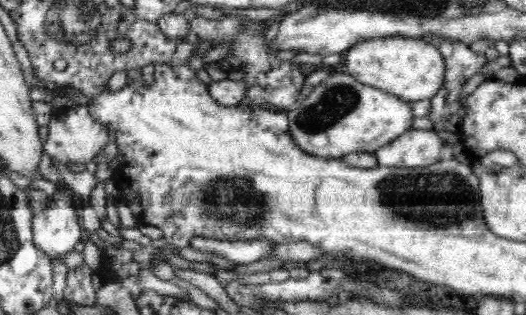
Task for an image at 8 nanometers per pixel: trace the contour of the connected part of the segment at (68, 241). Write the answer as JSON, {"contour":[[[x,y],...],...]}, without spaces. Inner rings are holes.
{"contour":[[[63,192],[49,204],[45,212],[33,216],[33,242],[51,261],[57,262],[63,254],[75,251],[75,246],[84,240],[85,231],[77,222],[77,214],[69,196]]]}

